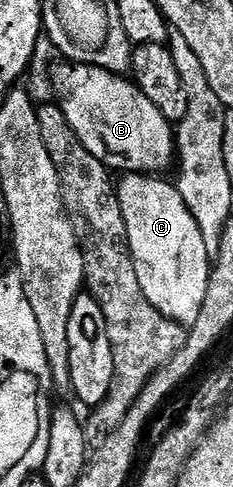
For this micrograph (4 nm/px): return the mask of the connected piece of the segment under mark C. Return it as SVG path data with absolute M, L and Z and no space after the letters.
M127 174L121 180L123 181L118 181L117 184L117 195L127 223L127 245L135 260L137 282L141 282L145 298L149 298L153 307L168 320L180 326L195 324L201 314L201 306L205 302L205 294L211 281L213 256L206 250L205 240L194 216L190 214L176 185L171 182L166 184L158 175Z

